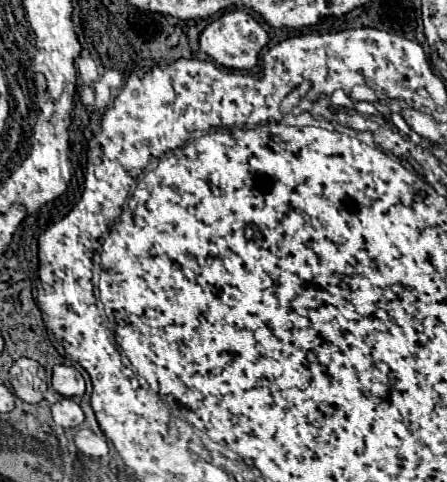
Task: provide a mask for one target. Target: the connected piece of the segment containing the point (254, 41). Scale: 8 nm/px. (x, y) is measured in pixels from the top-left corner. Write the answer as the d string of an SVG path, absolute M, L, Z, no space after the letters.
M243 10L225 12L221 18L211 22L199 36L199 48L207 56L211 56L217 64L233 70L251 70L257 64L259 52L267 42L269 42L267 32L261 28L261 24L255 18L251 18Z

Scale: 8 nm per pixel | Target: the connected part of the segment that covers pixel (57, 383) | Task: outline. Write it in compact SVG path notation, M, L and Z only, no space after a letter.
M55 366L53 368L53 390L59 392L61 396L73 398L73 396L83 396L85 394L85 380L79 370L73 366Z

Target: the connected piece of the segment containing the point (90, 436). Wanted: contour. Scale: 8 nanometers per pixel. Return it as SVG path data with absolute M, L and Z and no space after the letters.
M81 428L75 434L75 446L85 454L85 456L93 456L93 458L103 458L107 456L107 442L105 438L95 436L91 430Z

